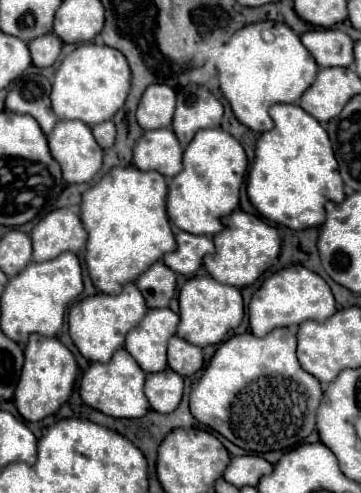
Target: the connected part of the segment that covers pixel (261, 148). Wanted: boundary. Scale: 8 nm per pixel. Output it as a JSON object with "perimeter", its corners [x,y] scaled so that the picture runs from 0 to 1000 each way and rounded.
{"perimeter":[[[756,211],[745,235],[762,260],[723,272],[706,329],[684,357],[684,398],[723,438],[812,467],[873,462],[900,450],[900,406],[950,406],[950,365],[895,256],[828,211]]]}

